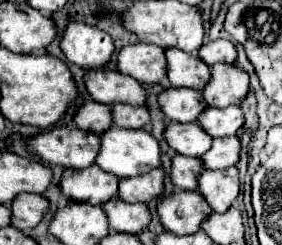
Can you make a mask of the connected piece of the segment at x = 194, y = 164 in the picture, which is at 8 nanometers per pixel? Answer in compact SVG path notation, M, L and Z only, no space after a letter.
M176 154L172 160L172 182L180 190L196 190L202 172L204 162L200 158L188 158Z

